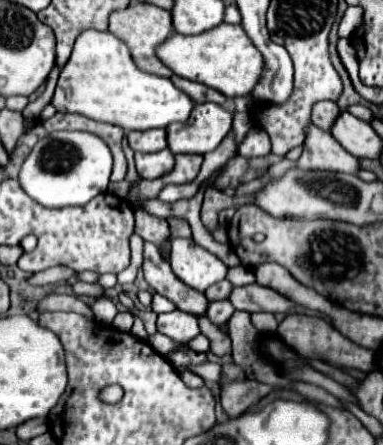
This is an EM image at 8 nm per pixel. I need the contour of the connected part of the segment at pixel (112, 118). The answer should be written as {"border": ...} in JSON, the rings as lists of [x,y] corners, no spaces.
{"border":[[[84,31],[76,39],[76,45],[72,49],[68,63],[60,71],[60,79],[58,79],[54,97],[52,97],[52,105],[58,111],[78,113],[78,115],[102,121],[102,123],[118,125],[126,131],[132,131],[132,129],[146,131],[146,129],[154,129],[154,127],[166,127],[174,121],[186,121],[192,107],[194,107],[194,101],[186,93],[180,93],[180,89],[176,89],[170,79],[142,73],[136,67],[136,63],[132,61],[128,47],[120,39],[116,39],[112,33],[108,33],[108,31],[104,31],[104,33],[102,31]]]}

